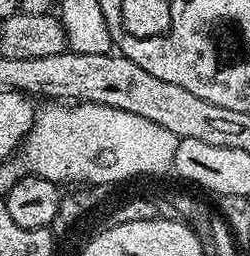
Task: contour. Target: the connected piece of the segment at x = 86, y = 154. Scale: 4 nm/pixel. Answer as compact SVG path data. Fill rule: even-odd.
M92 102L78 104L47 104L35 116L35 123L21 147L31 161L30 173L39 178L49 178L56 184L63 182L83 182L92 187L106 182L117 182L123 174L136 172L155 172L161 174L161 168L169 164L171 149L177 139L169 128L161 128L161 124L153 124L153 120L145 120L145 116L137 116L133 112L125 112L117 108L109 108Z

